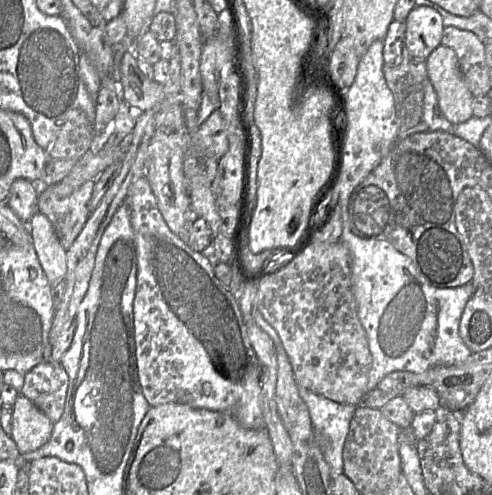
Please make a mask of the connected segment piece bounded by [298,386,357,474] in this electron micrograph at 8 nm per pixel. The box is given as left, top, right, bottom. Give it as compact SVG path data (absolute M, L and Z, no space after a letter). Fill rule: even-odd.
M301 386L298 392L308 407L326 461L336 472L344 474L343 449L357 406L335 402Z

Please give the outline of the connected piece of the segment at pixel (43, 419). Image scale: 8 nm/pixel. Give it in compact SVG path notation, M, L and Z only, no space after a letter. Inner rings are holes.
M19 393L13 405L11 437L21 454L35 451L47 443L53 426L44 412Z

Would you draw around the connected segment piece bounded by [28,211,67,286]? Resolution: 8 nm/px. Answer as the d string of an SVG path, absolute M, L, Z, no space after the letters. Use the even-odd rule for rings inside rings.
M40 211L30 220L28 231L48 281L56 286L67 274L67 250L61 244L50 220Z

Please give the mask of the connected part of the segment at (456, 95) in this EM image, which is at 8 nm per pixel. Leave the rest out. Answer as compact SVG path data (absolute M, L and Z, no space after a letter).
M439 45L427 58L426 68L439 108L447 120L457 125L470 119L473 95L464 80L455 51Z

